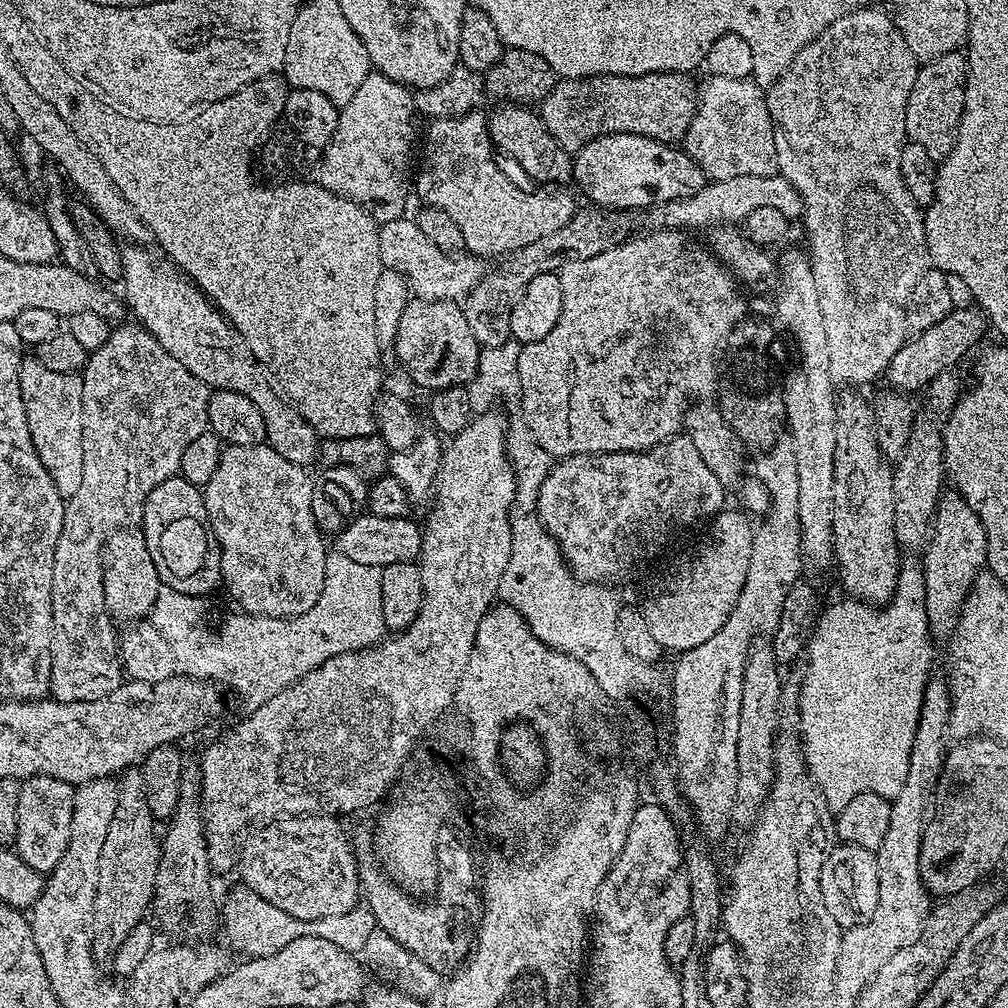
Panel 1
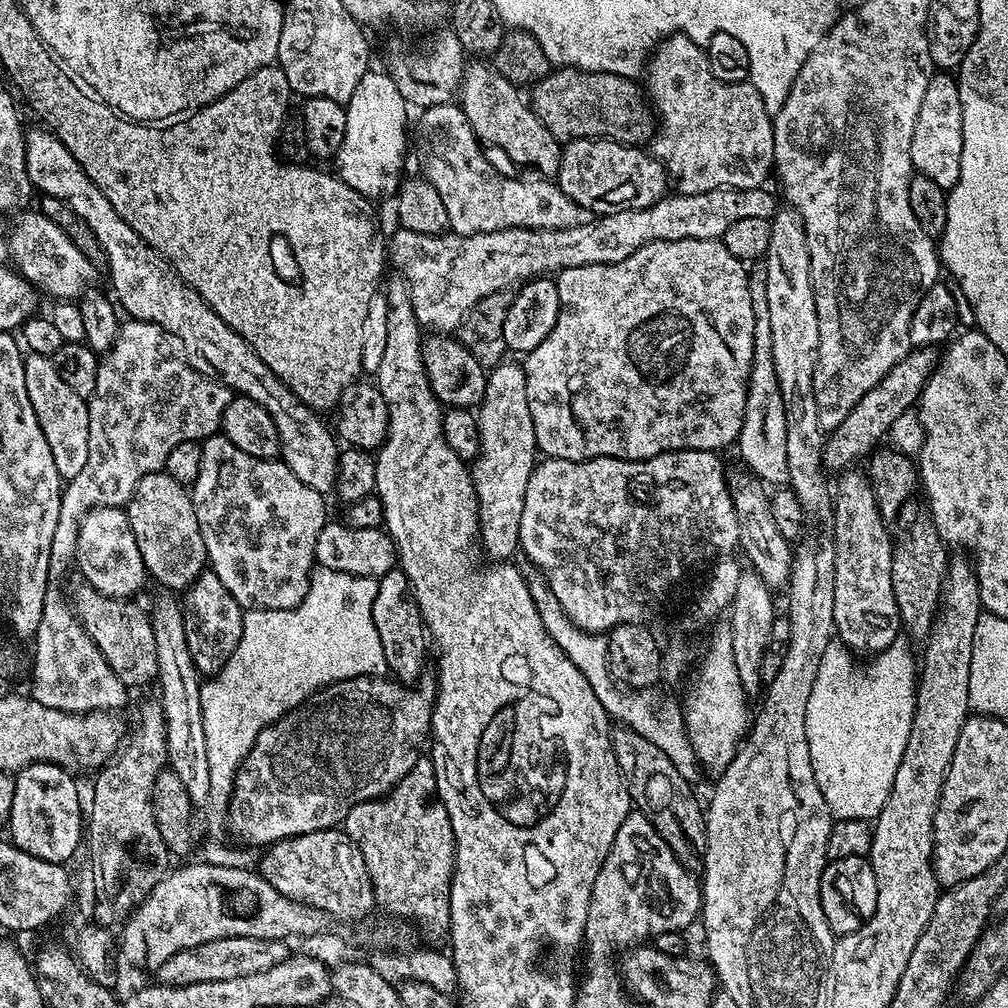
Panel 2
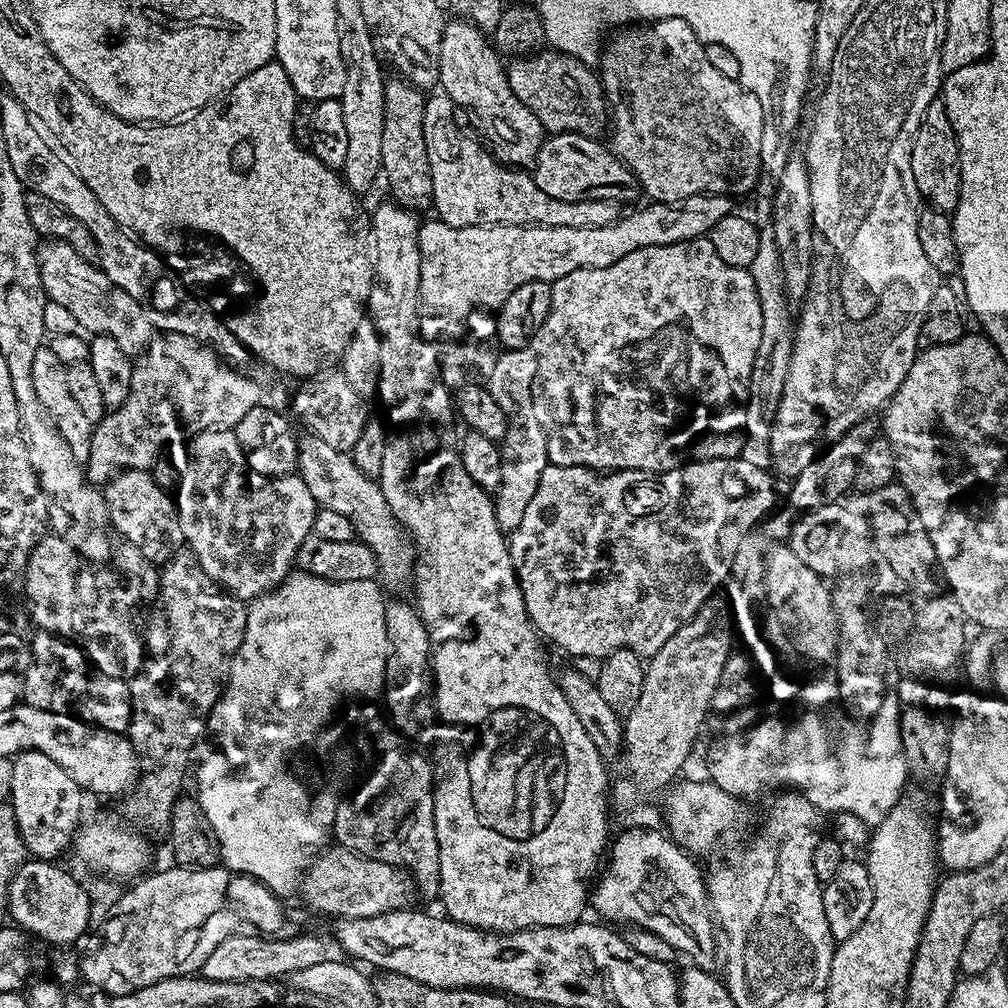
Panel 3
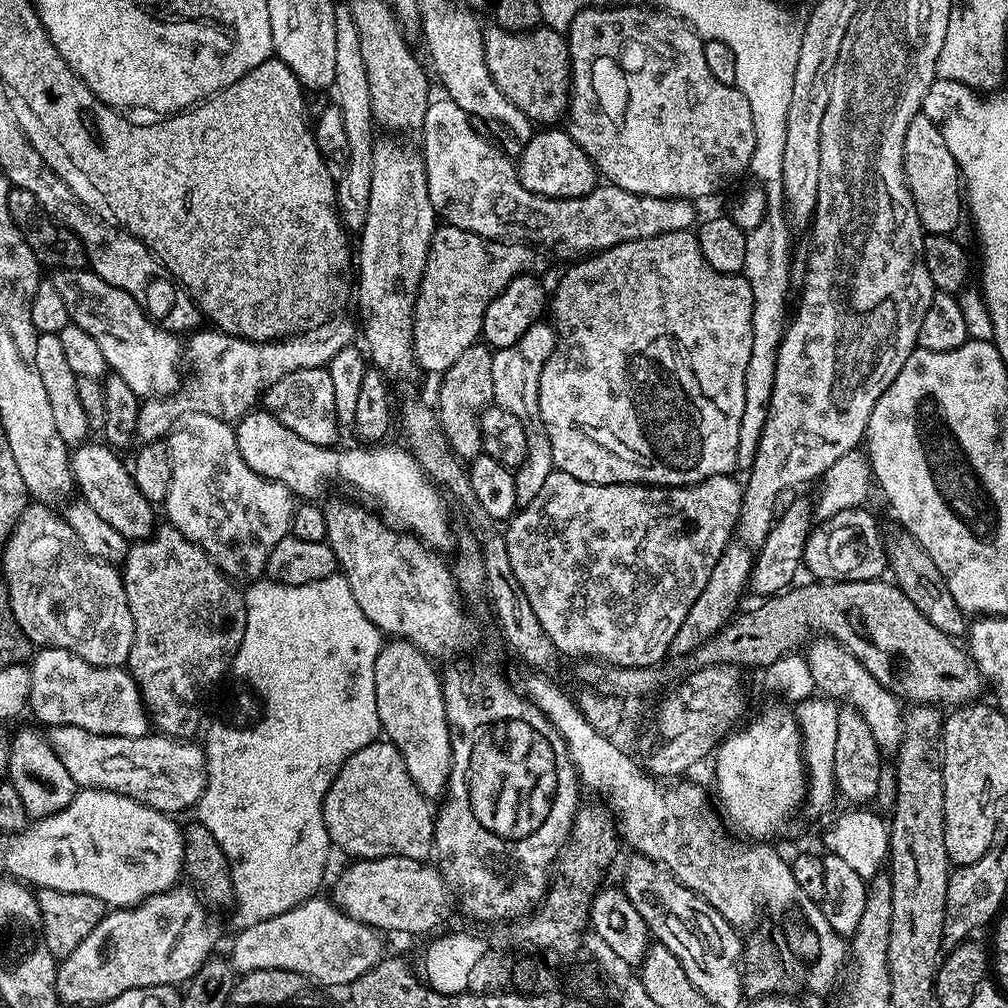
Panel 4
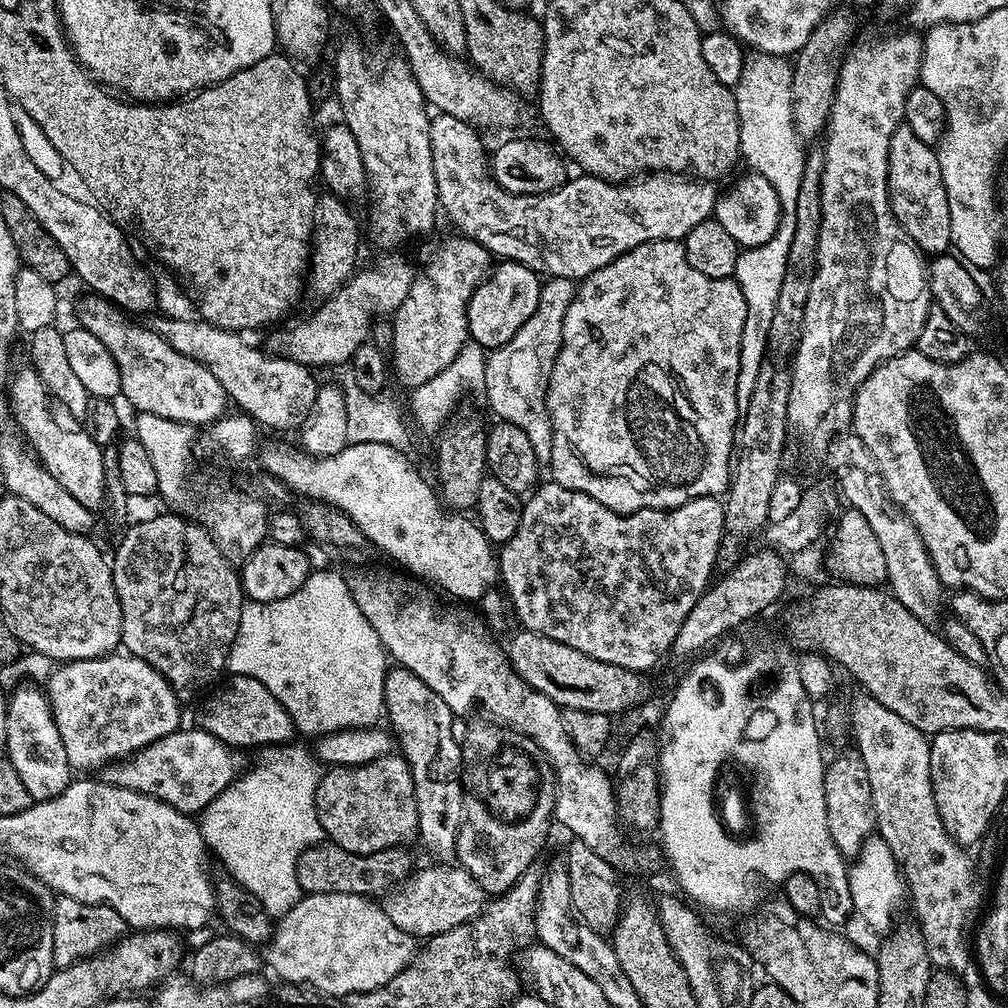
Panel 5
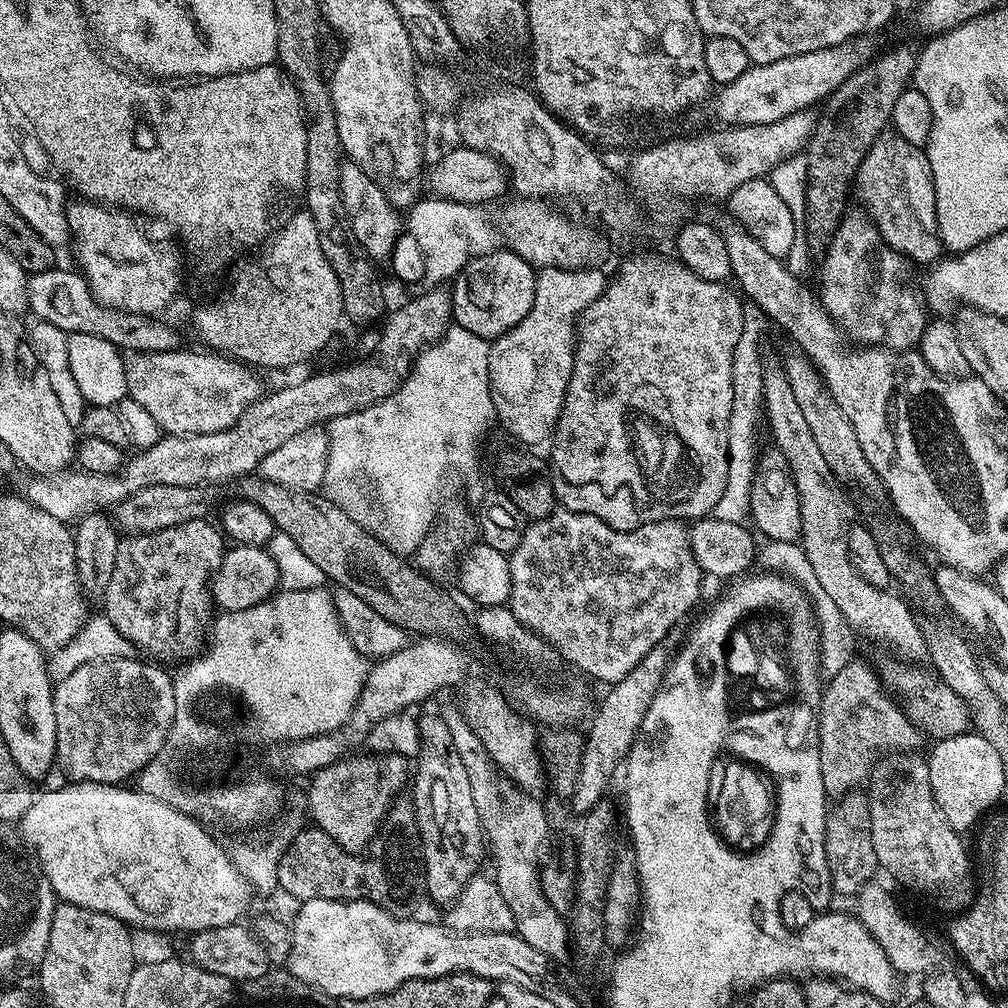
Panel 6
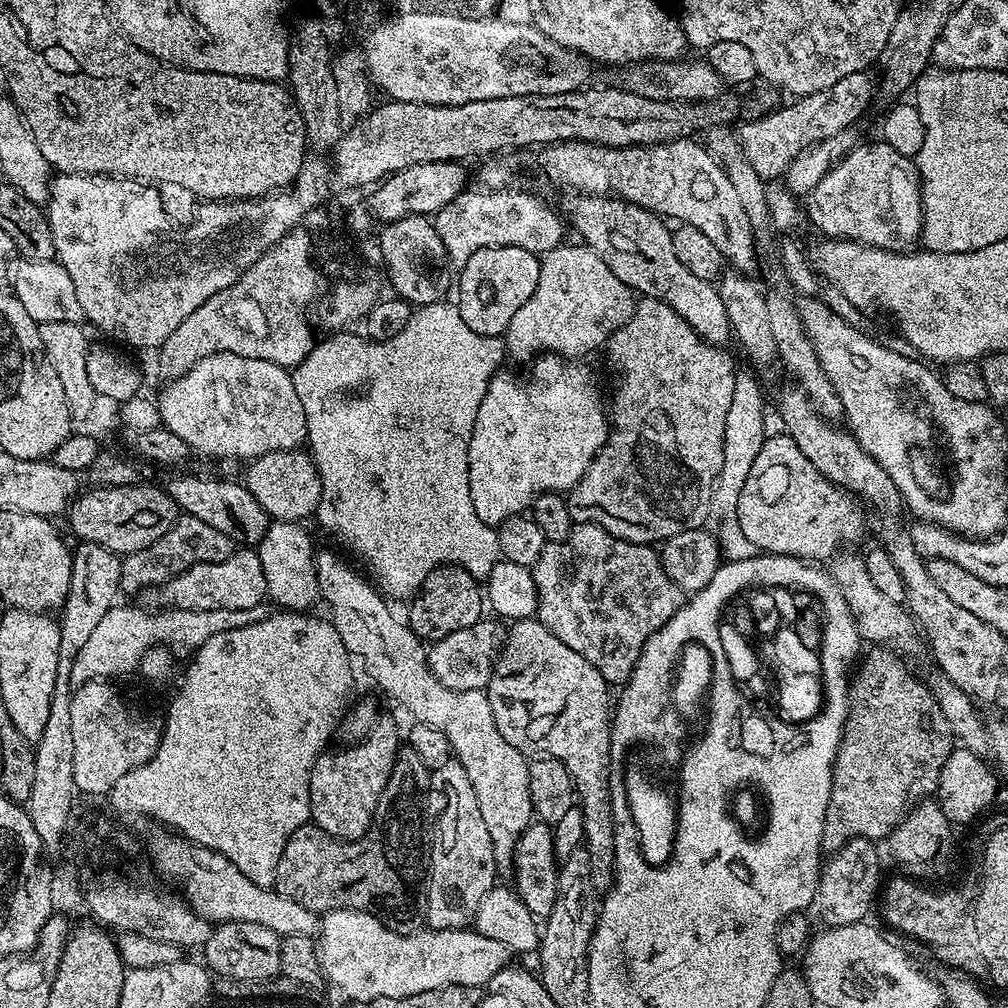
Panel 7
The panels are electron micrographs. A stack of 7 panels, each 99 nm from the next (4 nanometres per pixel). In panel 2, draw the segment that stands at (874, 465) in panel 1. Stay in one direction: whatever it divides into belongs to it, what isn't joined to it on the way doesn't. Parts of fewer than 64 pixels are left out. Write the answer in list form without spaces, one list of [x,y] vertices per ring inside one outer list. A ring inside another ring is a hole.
[[[848,470],[839,477],[840,485],[835,485],[834,488],[834,539],[836,541],[836,561],[834,562],[834,632],[838,637],[839,643],[843,644],[849,652],[859,654],[859,652],[868,652],[867,654],[875,654],[886,650],[891,644],[897,643],[898,636],[896,631],[901,631],[902,625],[900,623],[900,611],[896,605],[896,599],[892,593],[892,553],[894,551],[894,540],[890,535],[888,537],[888,530],[886,521],[880,516],[879,508],[875,502],[874,490],[871,489],[871,482],[869,477],[862,471]]]

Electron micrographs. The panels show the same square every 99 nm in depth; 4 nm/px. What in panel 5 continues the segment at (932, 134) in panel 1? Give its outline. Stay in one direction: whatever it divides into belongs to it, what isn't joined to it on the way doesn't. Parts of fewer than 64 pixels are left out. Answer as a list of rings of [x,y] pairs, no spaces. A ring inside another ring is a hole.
[[[907,122],[894,130],[890,138],[890,154],[888,155],[888,197],[892,213],[904,228],[904,233],[915,242],[916,247],[925,254],[944,254],[949,251],[952,242],[952,227],[950,226],[950,206],[946,186],[942,178],[940,163],[936,157],[937,149],[932,148],[925,137],[914,134]]]

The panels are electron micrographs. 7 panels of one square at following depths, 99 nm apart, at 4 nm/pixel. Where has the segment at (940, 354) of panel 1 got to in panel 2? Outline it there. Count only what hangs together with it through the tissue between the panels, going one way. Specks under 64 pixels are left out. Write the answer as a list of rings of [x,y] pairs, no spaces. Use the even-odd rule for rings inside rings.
[[[913,347],[912,351],[906,354],[906,358],[902,358],[902,362],[898,362],[898,366],[891,368],[886,374],[886,378],[882,378],[882,382],[878,382],[878,386],[874,386],[866,394],[862,394],[862,398],[854,406],[854,410],[850,410],[850,414],[846,414],[846,418],[842,418],[842,422],[834,429],[831,429],[830,435],[824,444],[824,467],[829,473],[843,473],[845,470],[851,469],[855,460],[860,460],[869,455],[888,435],[888,429],[899,418],[900,415],[913,411],[914,405],[919,401],[924,384],[930,378],[930,374],[938,363],[938,352],[935,347],[917,348]]]

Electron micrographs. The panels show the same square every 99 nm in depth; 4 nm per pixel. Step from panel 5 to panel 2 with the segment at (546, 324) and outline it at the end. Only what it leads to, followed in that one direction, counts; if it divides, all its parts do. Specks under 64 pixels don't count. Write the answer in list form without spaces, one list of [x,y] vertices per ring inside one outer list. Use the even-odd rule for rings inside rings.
[[[501,362],[487,373],[488,381],[484,387],[484,398],[478,405],[478,415],[476,416],[477,426],[480,428],[480,453],[471,465],[470,471],[472,481],[476,487],[476,497],[478,498],[478,506],[480,507],[480,534],[479,543],[482,545],[483,551],[488,552],[496,562],[508,562],[513,559],[512,555],[517,555],[520,546],[520,523],[522,522],[522,502],[526,498],[526,482],[530,482],[530,474],[535,470],[538,463],[538,449],[536,446],[536,435],[534,434],[534,418],[530,418],[530,402],[526,398],[526,374],[523,367],[519,363],[508,364],[509,362]]]

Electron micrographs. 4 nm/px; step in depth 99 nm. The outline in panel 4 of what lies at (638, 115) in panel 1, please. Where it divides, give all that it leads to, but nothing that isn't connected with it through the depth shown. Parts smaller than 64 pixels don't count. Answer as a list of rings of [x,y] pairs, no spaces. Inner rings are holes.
[[[541,26],[531,32],[508,32],[504,28],[484,28],[484,53],[490,78],[526,114],[528,119],[540,126],[556,126],[565,119],[568,111],[568,97],[572,86],[572,67],[568,58],[568,41],[557,29]]]

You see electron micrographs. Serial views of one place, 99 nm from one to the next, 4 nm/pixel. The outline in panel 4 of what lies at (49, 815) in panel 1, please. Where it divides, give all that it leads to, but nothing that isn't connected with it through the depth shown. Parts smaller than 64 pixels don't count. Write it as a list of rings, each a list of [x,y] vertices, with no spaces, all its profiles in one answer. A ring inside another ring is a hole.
[[[28,728],[10,740],[10,747],[12,753],[8,780],[14,786],[14,790],[18,790],[18,798],[22,798],[22,806],[28,811],[29,817],[49,816],[68,807],[70,801],[76,797],[78,785],[74,778],[70,778],[66,766],[62,766],[62,758],[54,754],[47,735],[43,731],[35,732],[34,729]]]

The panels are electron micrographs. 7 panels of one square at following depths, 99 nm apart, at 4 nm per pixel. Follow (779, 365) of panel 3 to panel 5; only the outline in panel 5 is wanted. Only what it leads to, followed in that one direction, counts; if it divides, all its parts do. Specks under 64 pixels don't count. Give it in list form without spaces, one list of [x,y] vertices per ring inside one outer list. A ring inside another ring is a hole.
[[[780,208],[780,225],[777,232],[768,242],[757,248],[745,248],[738,258],[736,284],[742,290],[742,298],[746,298],[746,323],[742,325],[742,346],[740,347],[740,365],[738,366],[738,406],[743,410],[750,402],[750,394],[754,391],[754,382],[758,379],[758,370],[762,370],[762,354],[766,354],[766,337],[770,334],[770,321],[774,319],[774,310],[778,310],[778,294],[782,290],[782,278],[786,278],[786,258],[790,258],[790,242],[794,242],[794,220],[796,212],[788,212],[788,208]]]

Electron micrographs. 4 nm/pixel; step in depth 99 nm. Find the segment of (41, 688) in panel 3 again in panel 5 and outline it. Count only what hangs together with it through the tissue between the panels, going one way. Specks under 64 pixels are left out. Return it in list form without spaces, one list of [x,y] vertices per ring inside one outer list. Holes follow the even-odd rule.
[[[109,654],[107,656],[99,656],[93,660],[70,660],[61,663],[59,666],[53,667],[52,673],[48,675],[46,681],[48,705],[52,707],[52,717],[58,726],[58,734],[62,734],[62,746],[66,746],[66,758],[73,769],[80,770],[80,768],[93,768],[93,770],[99,770],[106,764],[123,760],[125,756],[131,756],[132,753],[137,752],[139,748],[150,746],[158,738],[166,738],[166,734],[175,732],[181,727],[181,697],[172,689],[172,684],[166,682],[166,678],[162,678],[162,674],[158,674],[158,670],[154,670],[154,666],[142,662],[142,658],[138,658],[131,654],[123,654],[124,656],[120,655],[121,654]]]

